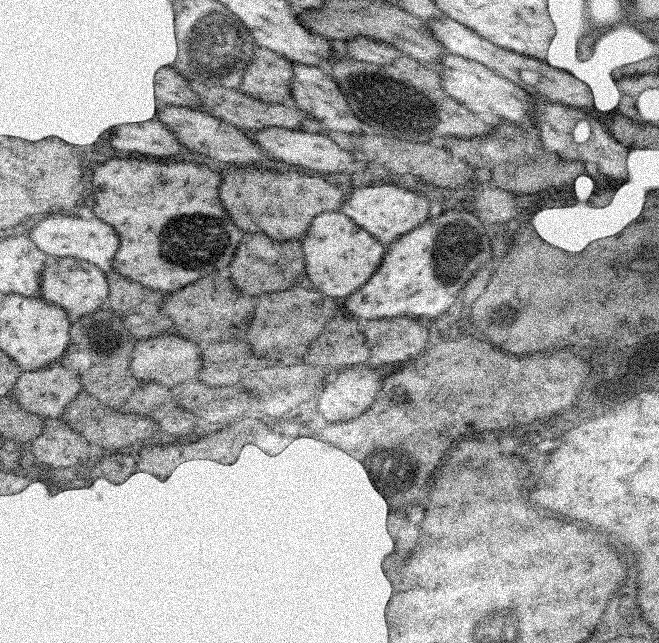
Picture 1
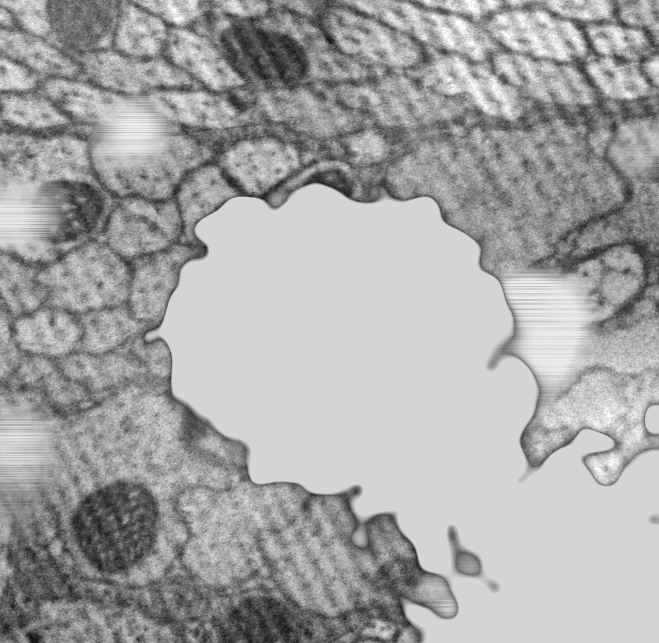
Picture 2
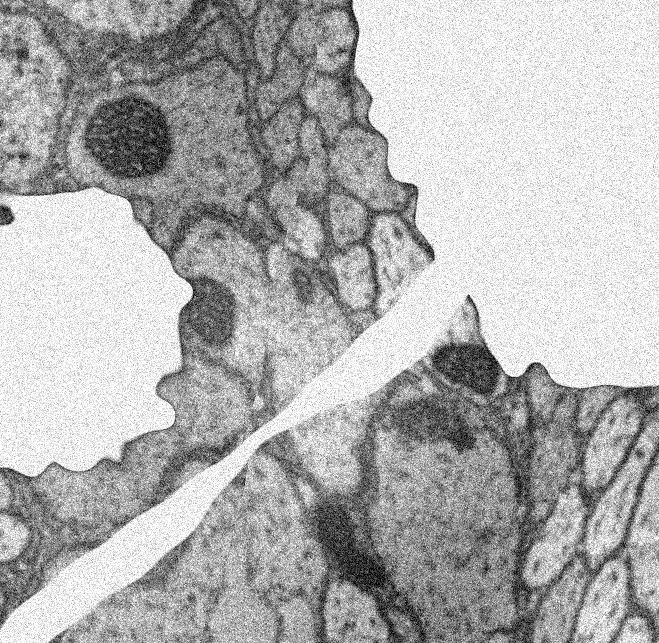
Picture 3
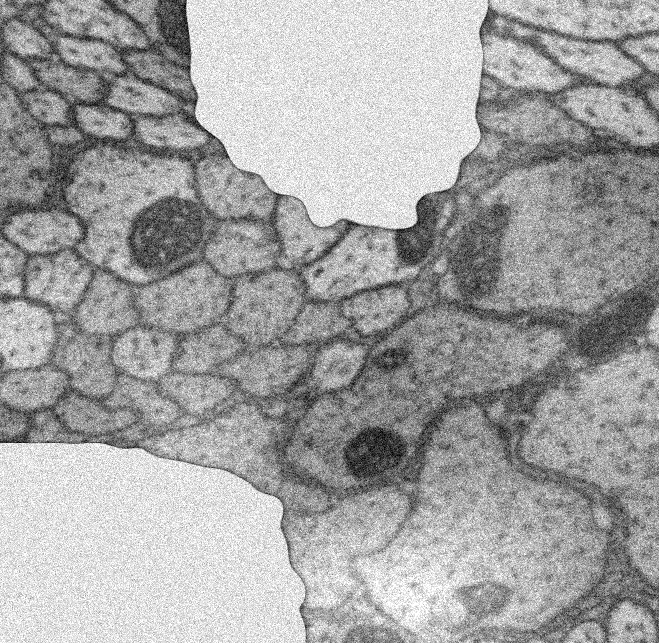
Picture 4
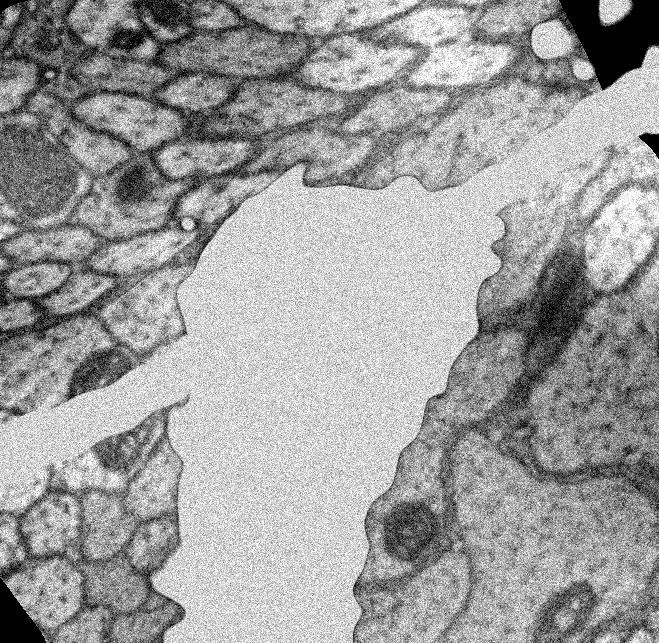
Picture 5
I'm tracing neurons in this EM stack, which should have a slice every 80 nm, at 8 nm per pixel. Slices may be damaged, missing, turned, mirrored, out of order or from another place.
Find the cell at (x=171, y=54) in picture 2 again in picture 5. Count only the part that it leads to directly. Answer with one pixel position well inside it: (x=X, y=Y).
(x=213, y=155)

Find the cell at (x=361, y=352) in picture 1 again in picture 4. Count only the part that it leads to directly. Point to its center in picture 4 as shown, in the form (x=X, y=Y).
(x=318, y=323)

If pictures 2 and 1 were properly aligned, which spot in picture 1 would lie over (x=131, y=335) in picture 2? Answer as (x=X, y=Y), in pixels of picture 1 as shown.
(x=243, y=373)

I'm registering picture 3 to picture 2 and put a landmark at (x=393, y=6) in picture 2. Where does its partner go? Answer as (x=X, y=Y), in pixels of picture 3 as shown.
(x=648, y=448)

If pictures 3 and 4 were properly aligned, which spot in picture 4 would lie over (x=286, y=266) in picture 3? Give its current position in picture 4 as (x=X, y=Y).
(x=376, y=375)

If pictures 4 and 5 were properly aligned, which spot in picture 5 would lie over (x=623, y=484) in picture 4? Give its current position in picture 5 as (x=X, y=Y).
(x=653, y=446)

